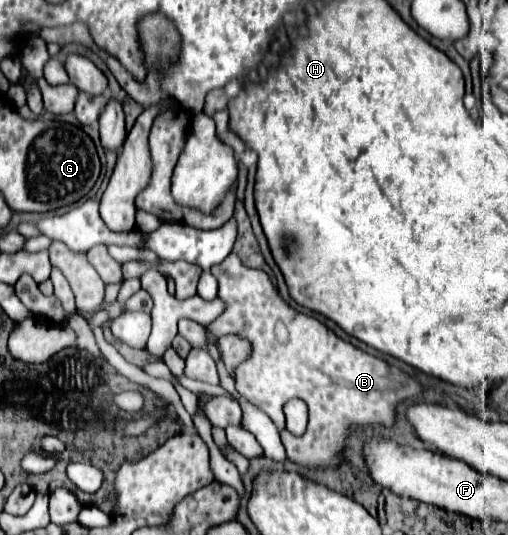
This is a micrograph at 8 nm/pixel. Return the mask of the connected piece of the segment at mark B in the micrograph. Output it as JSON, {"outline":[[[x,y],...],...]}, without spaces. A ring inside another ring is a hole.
{"outline":[[[230,253],[222,263],[210,267],[210,273],[218,279],[218,299],[224,301],[226,309],[222,315],[218,315],[206,329],[214,335],[214,341],[218,341],[224,335],[238,335],[242,339],[248,339],[250,343],[250,355],[234,369],[234,381],[236,391],[252,405],[256,405],[260,411],[264,411],[274,425],[280,431],[282,445],[286,447],[286,457],[306,469],[336,469],[342,463],[342,455],[346,449],[346,439],[358,429],[358,427],[394,427],[396,423],[396,405],[400,401],[406,401],[418,393],[422,393],[422,385],[406,375],[402,369],[388,365],[384,359],[378,359],[352,343],[340,339],[334,331],[330,331],[324,323],[318,319],[298,313],[292,309],[274,283],[270,281],[268,273],[262,269],[250,269],[244,267],[236,253]],[[300,397],[306,401],[310,409],[310,423],[302,437],[294,437],[286,431],[284,425],[284,413],[282,405],[292,399]]]}

